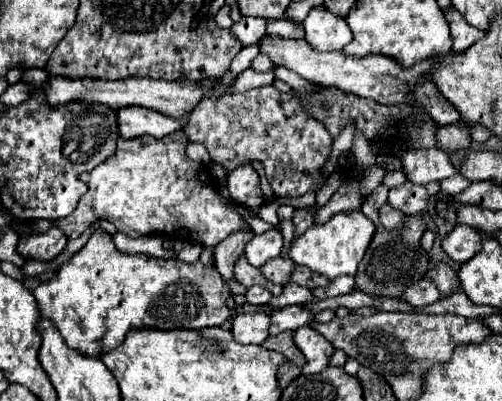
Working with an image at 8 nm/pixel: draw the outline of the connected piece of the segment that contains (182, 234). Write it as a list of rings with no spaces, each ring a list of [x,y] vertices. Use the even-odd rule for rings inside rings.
[[[176,131],[162,139],[154,139],[148,135],[134,139],[118,139],[114,155],[106,159],[102,165],[98,165],[94,171],[80,175],[80,179],[88,183],[88,191],[86,195],[82,195],[74,215],[54,221],[54,227],[58,227],[68,239],[80,237],[92,223],[100,219],[114,223],[114,227],[126,233],[128,237],[166,233],[174,239],[190,237],[192,243],[202,243],[204,247],[216,247],[230,233],[244,227],[248,229],[246,221],[236,211],[238,203],[228,203],[226,199],[222,199],[222,195],[216,189],[210,189],[210,181],[206,177],[204,165],[188,159],[186,137],[182,135],[182,131]]]

